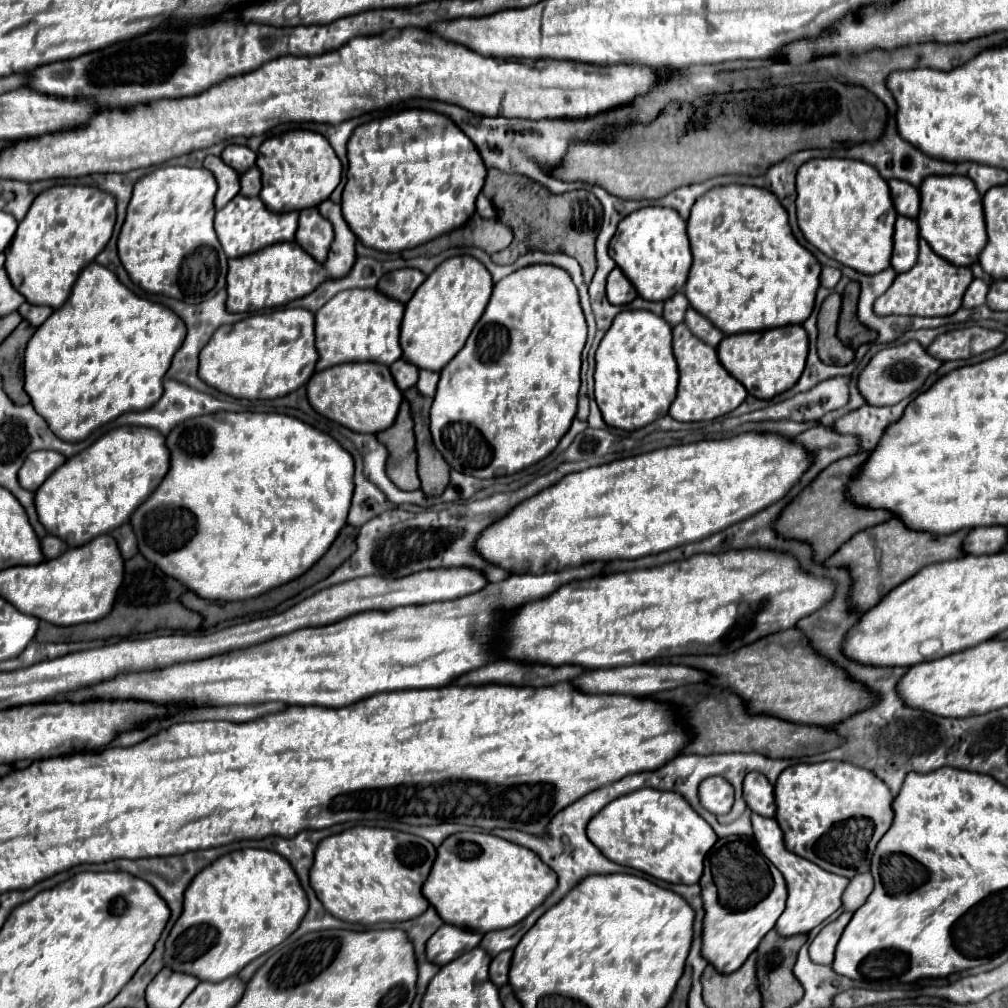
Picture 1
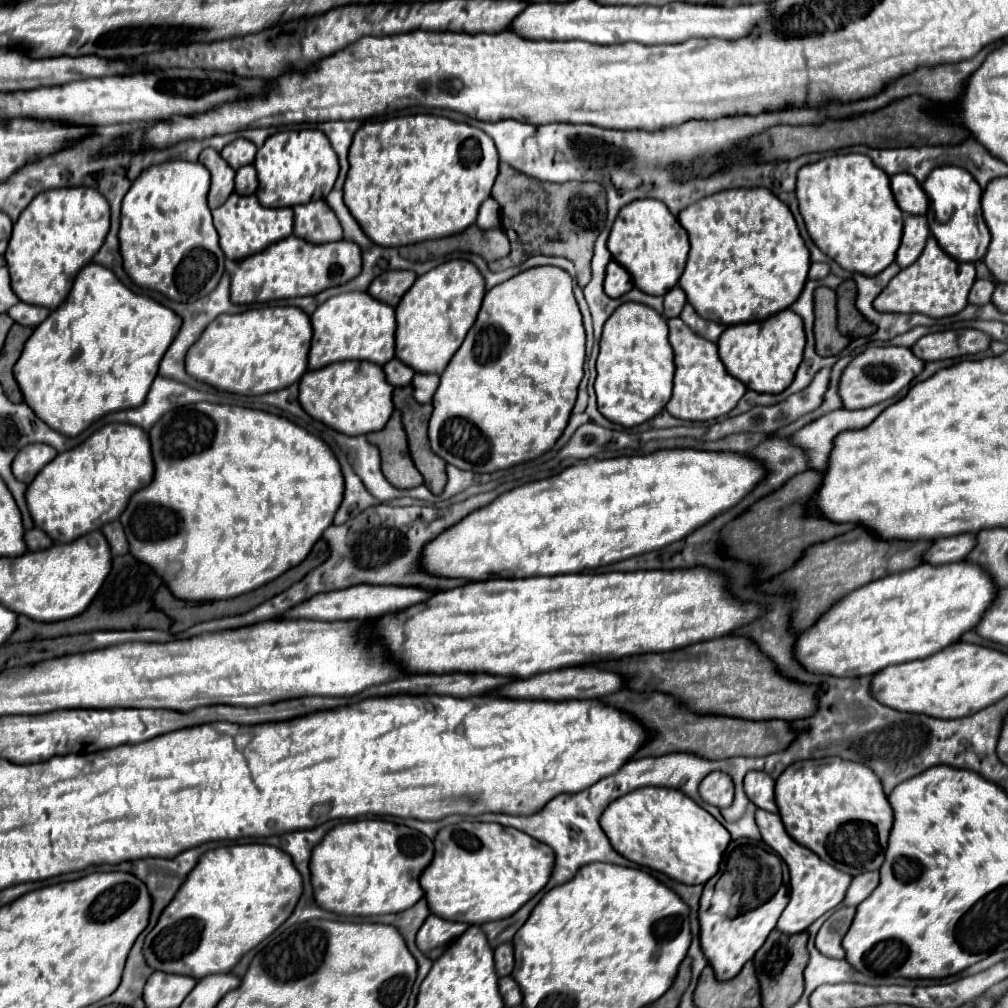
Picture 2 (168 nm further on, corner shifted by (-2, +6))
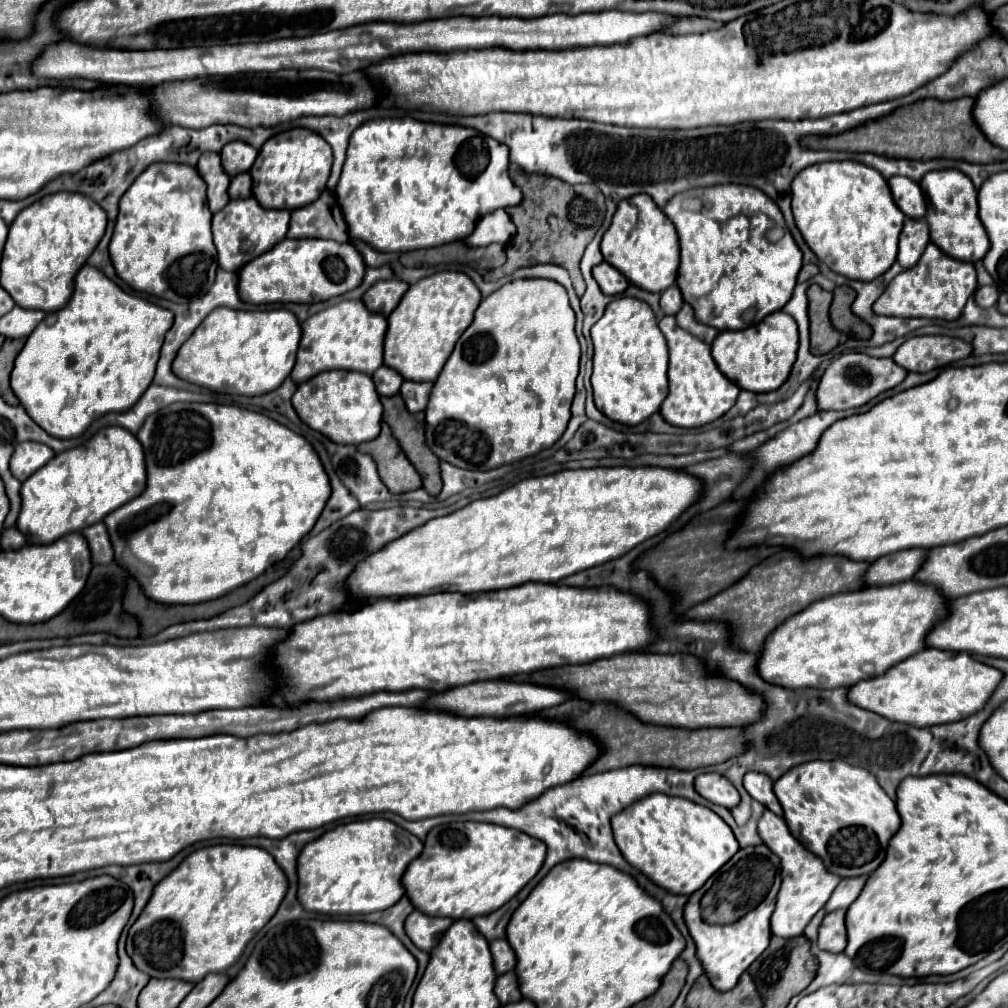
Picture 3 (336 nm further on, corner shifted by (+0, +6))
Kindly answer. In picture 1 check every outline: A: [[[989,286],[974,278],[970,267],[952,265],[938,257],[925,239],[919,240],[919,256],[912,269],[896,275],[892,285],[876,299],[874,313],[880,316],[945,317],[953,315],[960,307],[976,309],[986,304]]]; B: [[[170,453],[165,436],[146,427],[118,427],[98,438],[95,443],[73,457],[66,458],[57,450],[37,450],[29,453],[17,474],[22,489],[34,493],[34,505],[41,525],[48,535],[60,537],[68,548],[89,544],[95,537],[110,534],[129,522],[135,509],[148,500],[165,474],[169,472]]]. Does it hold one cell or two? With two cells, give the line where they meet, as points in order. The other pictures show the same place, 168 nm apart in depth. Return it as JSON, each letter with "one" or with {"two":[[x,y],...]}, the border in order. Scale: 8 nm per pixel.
{"A":{"two":[[974,278],[963,293],[962,306]]},"B":{"two":[[66,458],[64,463],[43,482],[35,493]]}}

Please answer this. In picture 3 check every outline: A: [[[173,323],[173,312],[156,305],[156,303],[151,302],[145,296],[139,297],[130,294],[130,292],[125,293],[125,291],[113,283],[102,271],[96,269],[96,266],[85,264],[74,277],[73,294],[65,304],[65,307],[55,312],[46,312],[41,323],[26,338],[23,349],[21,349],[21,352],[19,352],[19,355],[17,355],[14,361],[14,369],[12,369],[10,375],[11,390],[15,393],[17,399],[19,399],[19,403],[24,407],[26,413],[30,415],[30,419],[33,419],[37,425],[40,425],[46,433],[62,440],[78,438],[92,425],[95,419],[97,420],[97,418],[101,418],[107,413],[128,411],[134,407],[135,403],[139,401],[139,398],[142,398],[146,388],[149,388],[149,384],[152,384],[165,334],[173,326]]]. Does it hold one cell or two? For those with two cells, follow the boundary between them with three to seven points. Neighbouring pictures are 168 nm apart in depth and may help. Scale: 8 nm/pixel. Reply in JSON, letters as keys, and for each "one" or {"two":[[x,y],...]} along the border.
{"A":"one"}

